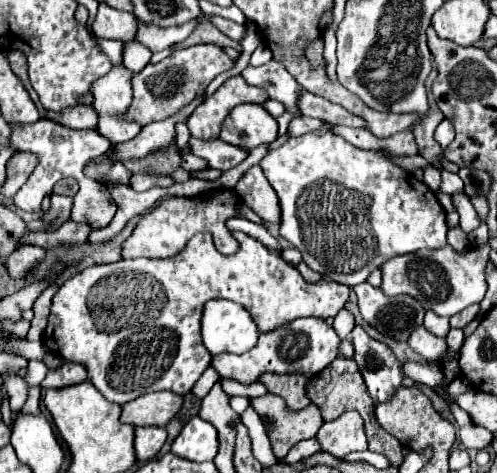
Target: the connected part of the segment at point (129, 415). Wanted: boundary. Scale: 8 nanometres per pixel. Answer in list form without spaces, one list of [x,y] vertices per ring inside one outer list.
[[[174,392],[144,394],[122,406],[120,422],[132,426],[166,426],[182,406],[182,396]]]

